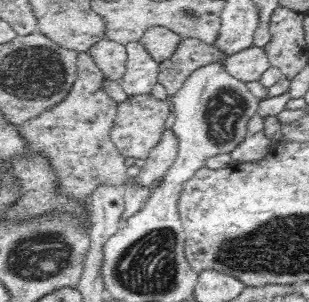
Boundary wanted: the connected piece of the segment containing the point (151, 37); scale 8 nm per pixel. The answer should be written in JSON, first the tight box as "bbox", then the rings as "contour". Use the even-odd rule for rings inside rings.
{"bbox":[139,26,184,63],"contour":[[[153,26],[144,32],[144,36],[140,38],[139,42],[144,45],[148,54],[157,63],[161,63],[176,52],[180,40],[184,40],[184,38],[170,28]]]}

